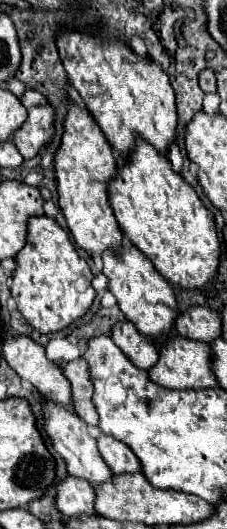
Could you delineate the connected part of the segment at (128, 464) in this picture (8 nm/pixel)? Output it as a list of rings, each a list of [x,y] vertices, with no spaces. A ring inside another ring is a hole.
[[[100,434],[98,436],[98,452],[102,460],[108,464],[108,468],[114,474],[126,474],[126,472],[140,472],[140,462],[134,456],[134,452],[120,440]]]

